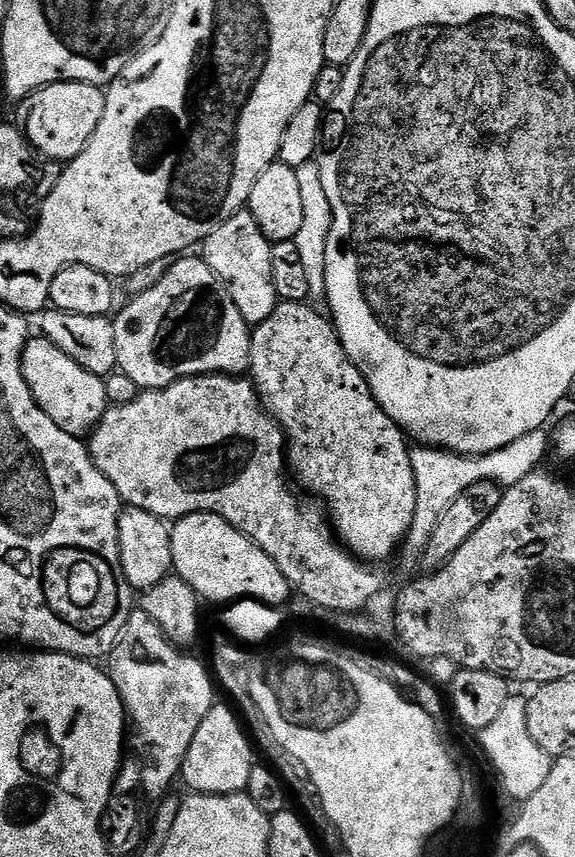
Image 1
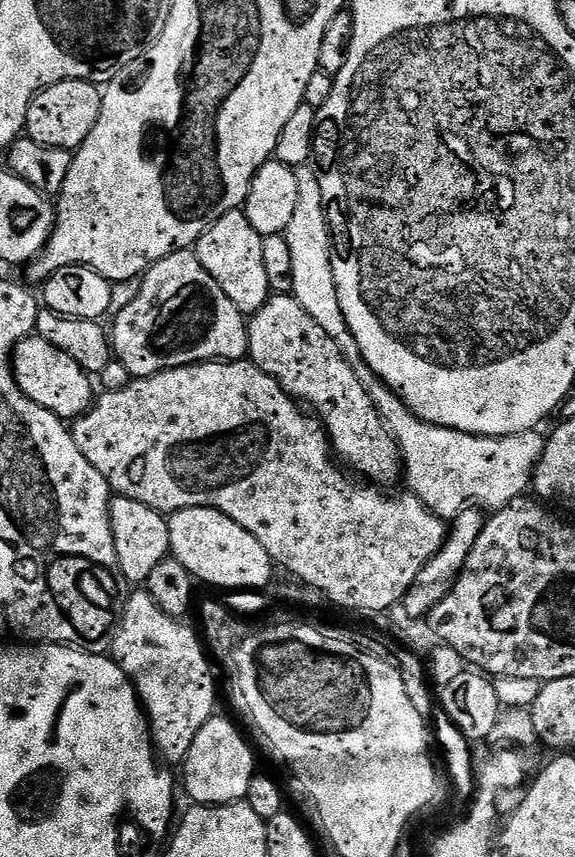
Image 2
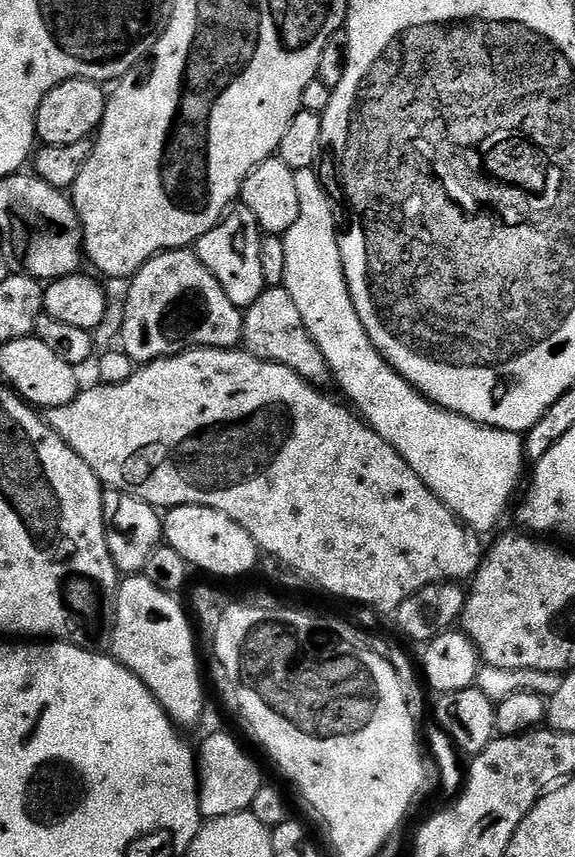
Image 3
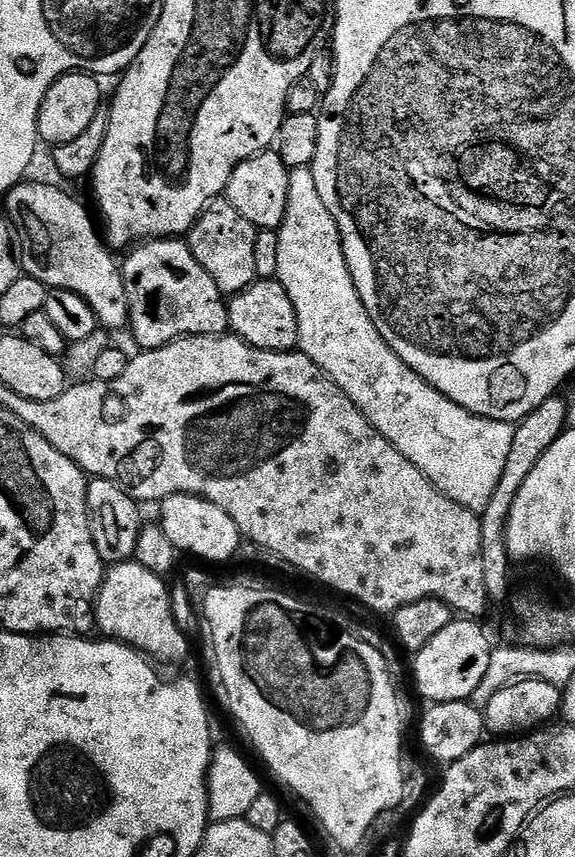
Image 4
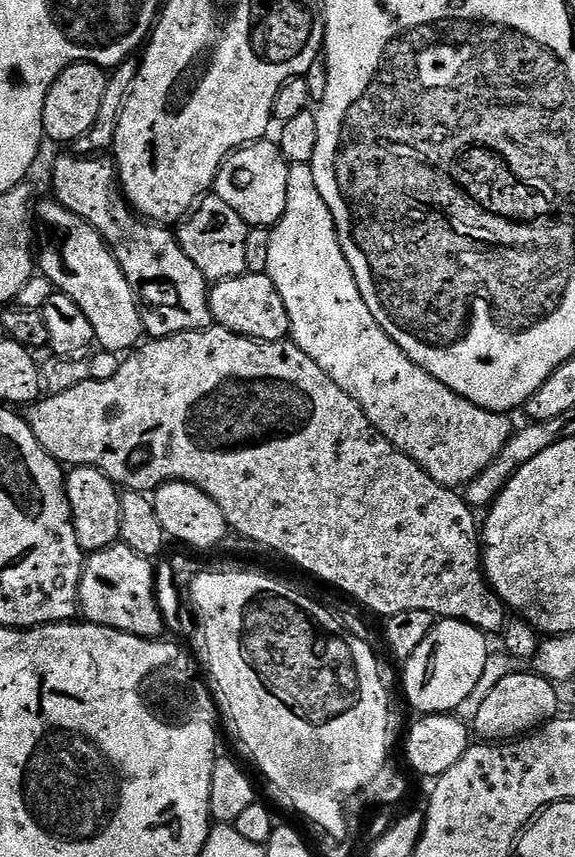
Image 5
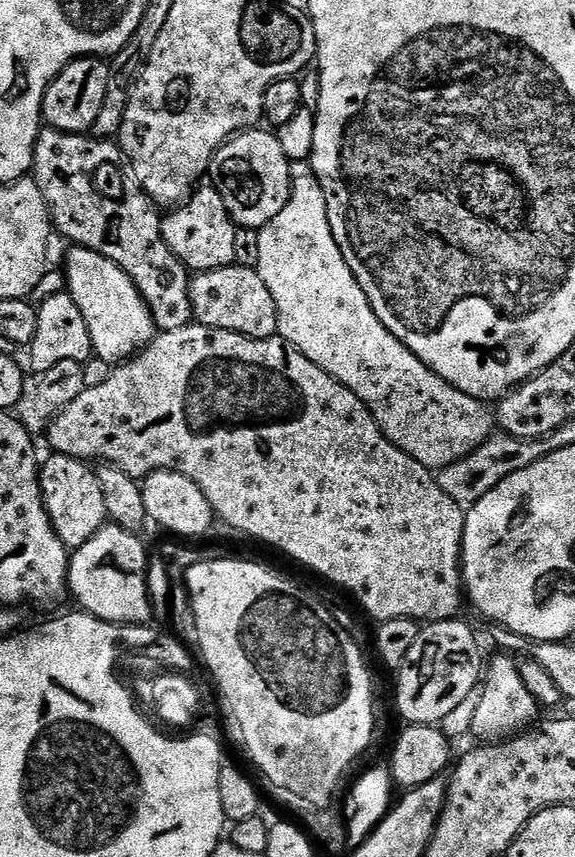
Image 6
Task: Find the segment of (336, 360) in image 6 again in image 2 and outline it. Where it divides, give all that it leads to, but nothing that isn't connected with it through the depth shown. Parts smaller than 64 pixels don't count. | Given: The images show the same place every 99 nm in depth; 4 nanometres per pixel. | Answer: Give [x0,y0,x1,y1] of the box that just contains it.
[286,166,546,522]

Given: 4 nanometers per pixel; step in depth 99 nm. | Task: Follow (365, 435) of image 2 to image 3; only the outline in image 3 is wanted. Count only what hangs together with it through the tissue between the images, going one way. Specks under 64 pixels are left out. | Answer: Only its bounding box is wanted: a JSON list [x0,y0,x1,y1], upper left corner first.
[243,286,329,386]

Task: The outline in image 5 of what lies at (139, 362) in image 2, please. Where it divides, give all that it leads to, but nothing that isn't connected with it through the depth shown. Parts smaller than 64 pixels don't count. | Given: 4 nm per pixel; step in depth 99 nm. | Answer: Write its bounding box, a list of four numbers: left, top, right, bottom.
[52,154,213,337]

